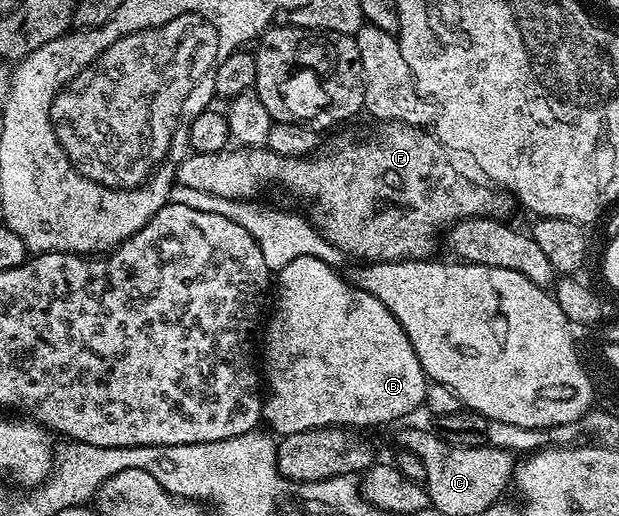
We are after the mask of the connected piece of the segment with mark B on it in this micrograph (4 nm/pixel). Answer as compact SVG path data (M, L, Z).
M297 256L293 264L285 264L283 270L277 274L277 290L279 286L279 311L275 314L275 327L271 330L271 339L267 342L267 366L265 362L265 382L271 385L271 391L266 391L263 403L263 418L272 426L270 429L276 435L282 436L293 432L305 432L313 428L326 426L342 426L344 428L367 428L363 426L383 426L386 422L395 422L406 414L411 414L415 409L424 405L427 397L429 379L423 373L421 364L417 360L417 352L413 352L413 344L409 344L409 336L405 336L405 328L381 304L377 296L359 290L352 286L338 269L321 260L313 260L313 256Z

